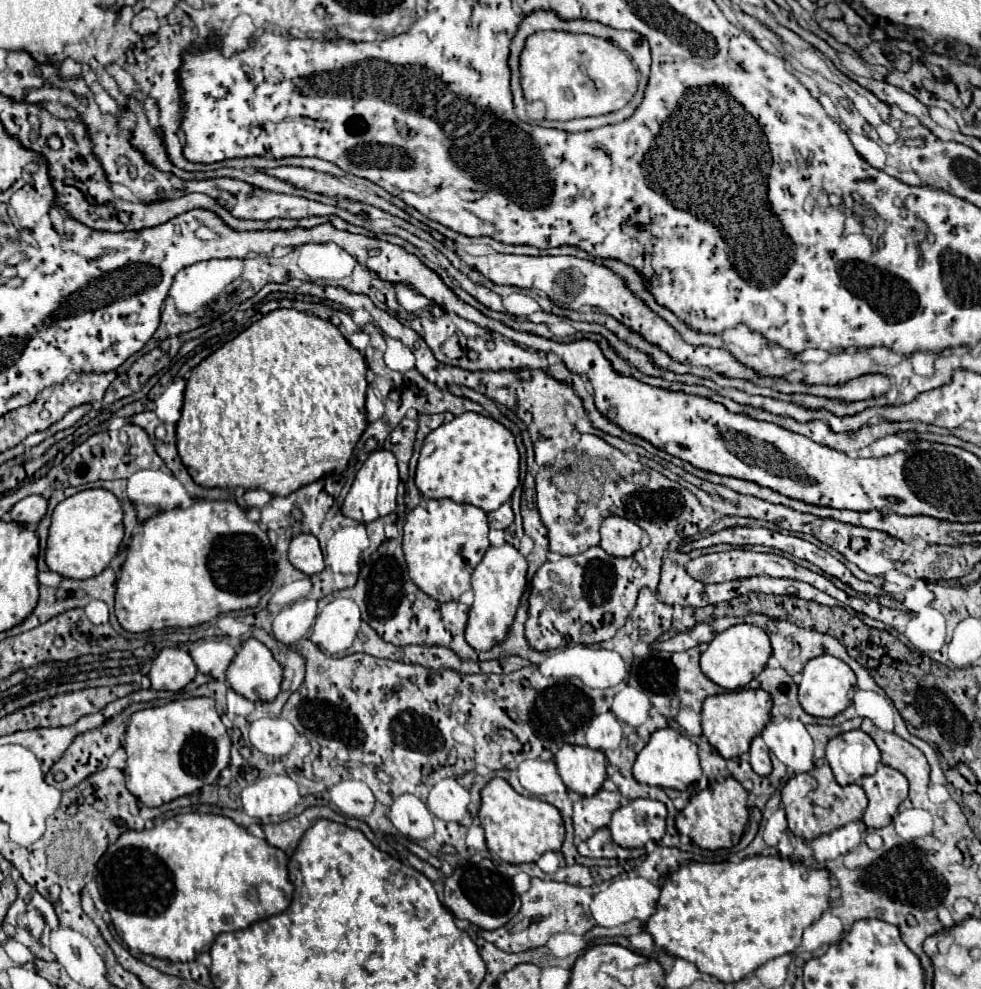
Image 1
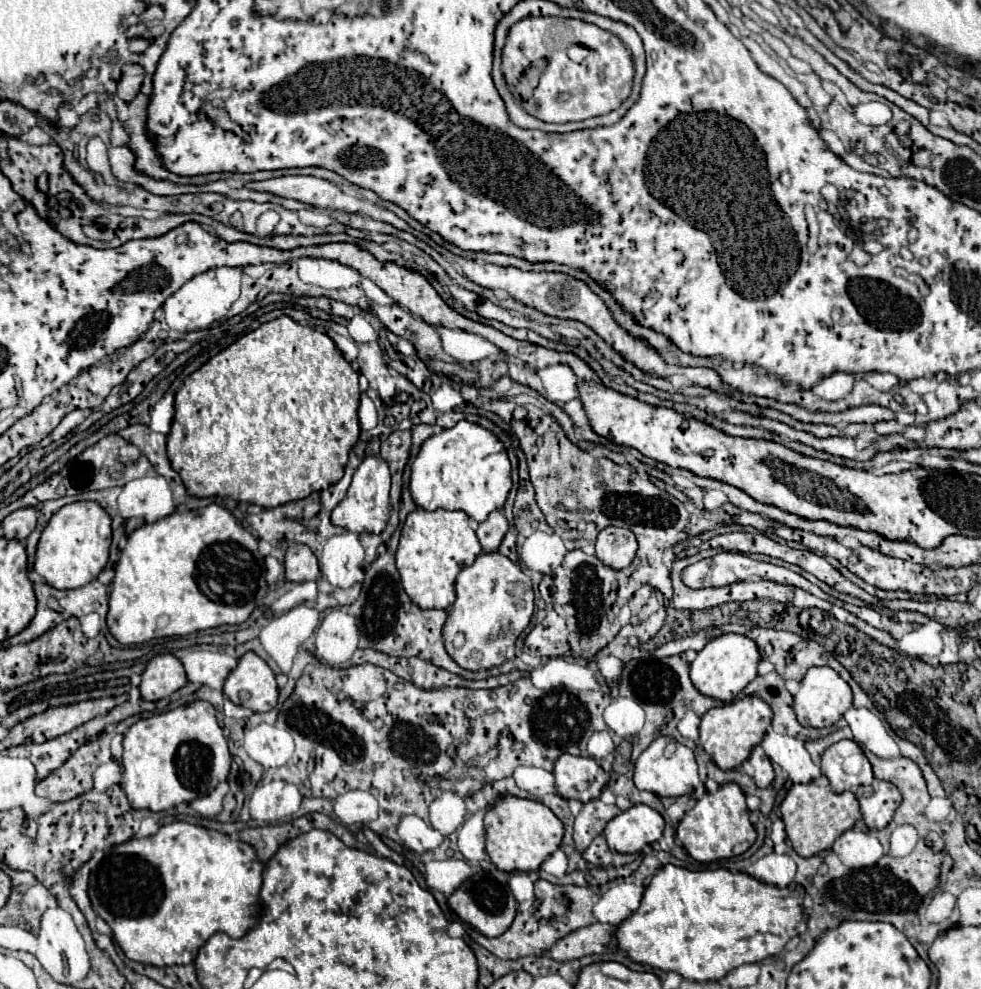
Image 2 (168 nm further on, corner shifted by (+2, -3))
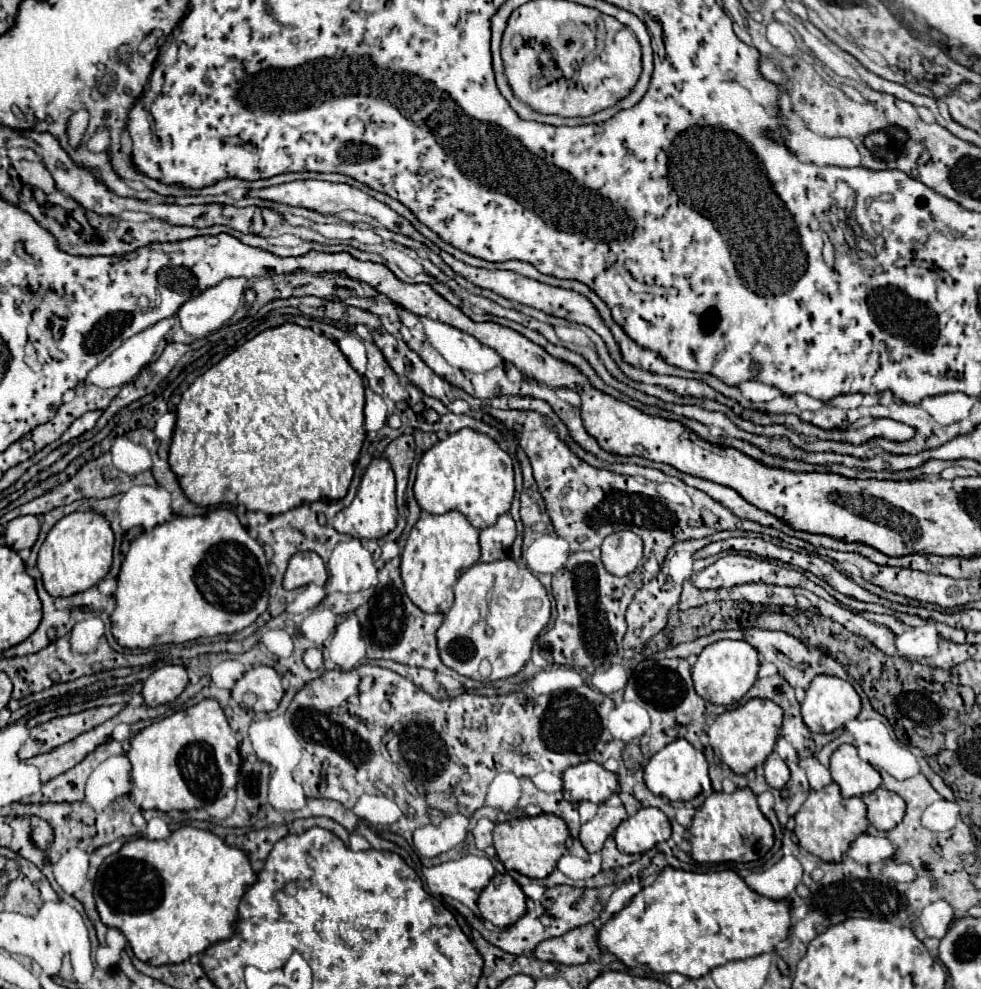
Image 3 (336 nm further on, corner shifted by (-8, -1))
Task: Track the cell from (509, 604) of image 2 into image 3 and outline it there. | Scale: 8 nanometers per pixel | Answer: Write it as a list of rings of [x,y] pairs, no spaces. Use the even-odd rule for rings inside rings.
[[[512,558],[496,562],[478,562],[458,578],[458,582],[454,584],[454,594],[456,594],[454,606],[446,612],[446,618],[436,632],[442,662],[448,668],[456,670],[458,674],[464,674],[480,682],[486,680],[480,678],[478,672],[482,660],[488,660],[492,664],[492,674],[488,676],[488,680],[498,680],[520,672],[524,664],[530,660],[534,640],[550,620],[550,600],[540,580],[528,568],[518,566]]]

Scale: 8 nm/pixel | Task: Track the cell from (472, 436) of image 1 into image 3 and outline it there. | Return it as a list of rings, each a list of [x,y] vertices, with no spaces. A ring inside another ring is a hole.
[[[462,428],[434,444],[422,456],[414,482],[414,496],[424,512],[446,514],[458,510],[472,526],[488,528],[500,514],[510,510],[514,498],[512,458],[488,434]]]

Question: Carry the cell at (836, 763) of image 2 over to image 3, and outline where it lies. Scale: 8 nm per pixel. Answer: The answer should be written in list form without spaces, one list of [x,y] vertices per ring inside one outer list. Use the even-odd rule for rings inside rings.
[[[842,744],[830,758],[832,780],[838,782],[842,796],[862,796],[876,790],[882,784],[882,778],[872,764],[860,760],[858,750],[852,744]]]

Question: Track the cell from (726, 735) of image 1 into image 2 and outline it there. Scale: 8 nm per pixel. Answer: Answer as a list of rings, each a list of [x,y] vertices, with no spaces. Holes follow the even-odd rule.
[[[758,696],[736,698],[734,702],[712,708],[702,716],[700,746],[712,756],[712,760],[722,770],[734,770],[744,760],[748,760],[752,748],[760,744],[760,740],[766,734],[770,724],[772,724],[772,710],[766,702],[762,702]]]

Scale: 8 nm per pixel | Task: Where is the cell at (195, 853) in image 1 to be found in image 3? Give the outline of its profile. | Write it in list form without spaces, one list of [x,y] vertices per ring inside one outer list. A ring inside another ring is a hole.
[[[182,826],[174,830],[166,840],[136,838],[126,842],[116,854],[108,856],[98,870],[94,898],[102,922],[124,932],[134,956],[142,962],[162,966],[186,962],[190,960],[190,956],[204,952],[208,946],[232,938],[238,904],[244,892],[254,882],[256,872],[252,870],[252,864],[244,850],[228,846],[210,830]]]

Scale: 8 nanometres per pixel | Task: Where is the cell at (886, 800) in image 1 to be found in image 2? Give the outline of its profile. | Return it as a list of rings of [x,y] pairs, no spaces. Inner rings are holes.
[[[874,780],[868,786],[860,786],[856,790],[856,800],[860,804],[862,820],[868,828],[882,830],[892,822],[896,808],[902,802],[898,788],[890,782]]]

